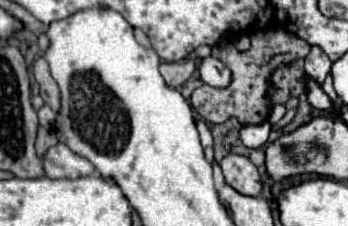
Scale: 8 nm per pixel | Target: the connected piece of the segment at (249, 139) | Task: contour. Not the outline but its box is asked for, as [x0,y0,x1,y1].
[241,121,271,149]

